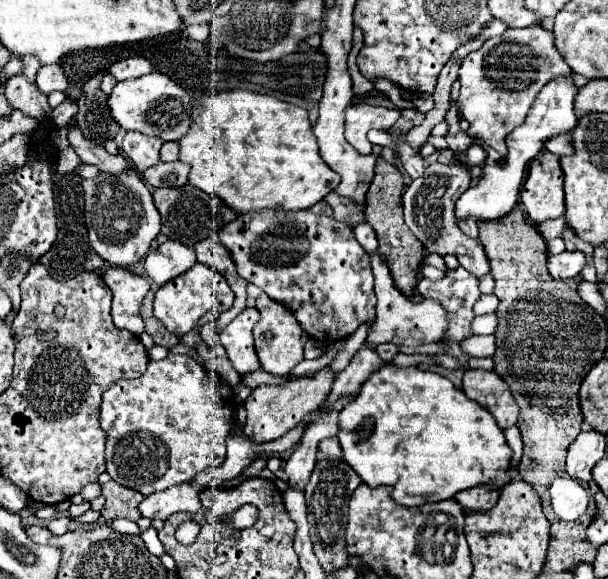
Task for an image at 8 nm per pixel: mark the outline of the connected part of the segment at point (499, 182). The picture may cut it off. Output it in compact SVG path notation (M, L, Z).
M574 75L568 77L556 77L554 81L546 83L546 87L542 89L542 93L538 95L538 101L534 105L534 109L530 109L526 121L522 123L522 127L514 129L508 137L506 137L506 147L508 147L508 155L504 157L504 167L498 167L498 153L494 153L494 149L488 149L488 159L486 165L482 169L482 179L478 181L478 185L470 187L458 201L456 201L456 209L454 209L454 219L460 225L466 219L476 219L476 221L490 221L490 219L500 219L506 213L512 211L512 207L518 201L520 195L520 185L524 179L524 169L526 165L540 153L540 149L544 147L544 141L552 135L558 133L568 133L570 129L574 129L576 125L576 109L574 109L574 99L578 95L578 87L574 85Z

